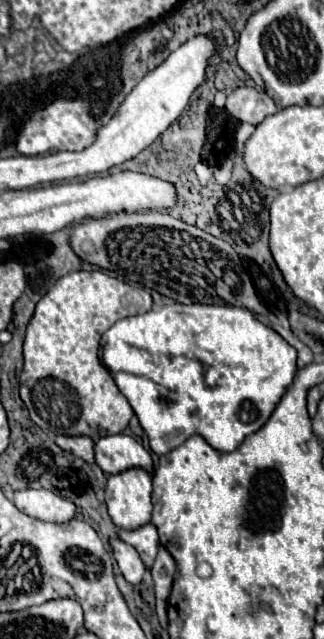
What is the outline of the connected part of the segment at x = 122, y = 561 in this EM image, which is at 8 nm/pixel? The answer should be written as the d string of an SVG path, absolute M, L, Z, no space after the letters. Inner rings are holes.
M118 537L110 539L110 547L112 547L112 553L114 553L116 563L118 563L118 567L120 567L120 573L126 577L126 581L132 583L132 585L140 583L146 567L144 567L144 563L142 563L140 555L136 553L136 549L130 547L130 545L126 545L126 543L124 543L122 539L118 539Z

